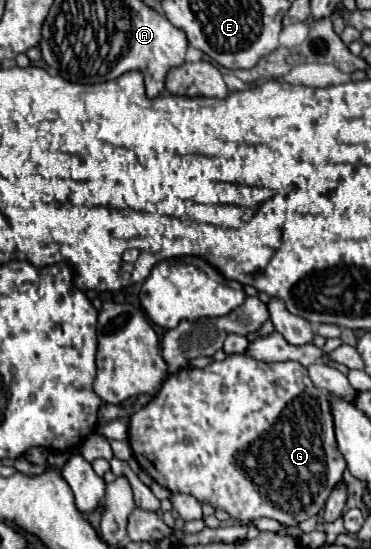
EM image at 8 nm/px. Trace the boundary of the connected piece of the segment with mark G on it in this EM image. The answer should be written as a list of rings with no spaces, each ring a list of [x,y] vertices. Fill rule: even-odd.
[[[234,354],[222,362],[212,362],[206,368],[182,368],[178,374],[168,376],[158,390],[158,394],[138,412],[132,414],[128,422],[128,444],[132,446],[134,458],[144,472],[148,472],[160,486],[168,488],[170,492],[184,492],[196,496],[200,502],[208,502],[214,508],[226,510],[232,518],[240,520],[256,520],[256,518],[272,518],[280,524],[300,524],[310,516],[316,516],[322,508],[334,486],[340,482],[342,472],[346,470],[346,460],[338,460],[338,446],[334,436],[334,418],[332,418],[332,402],[328,396],[316,388],[308,376],[308,370],[298,362],[258,362],[248,354]]]

